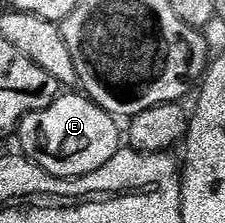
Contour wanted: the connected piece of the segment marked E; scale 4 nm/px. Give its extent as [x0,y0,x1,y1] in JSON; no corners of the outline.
[17,93,121,179]

